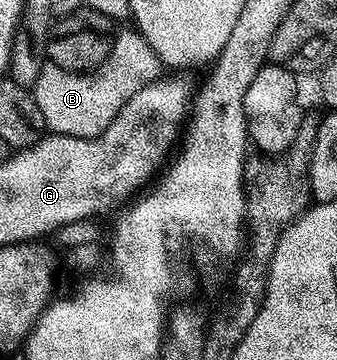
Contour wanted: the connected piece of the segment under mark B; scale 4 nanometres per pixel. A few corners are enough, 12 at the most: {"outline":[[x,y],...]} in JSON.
{"outline":[[114,35],[93,71],[46,61],[31,95],[50,133],[96,138],[163,72]]}

